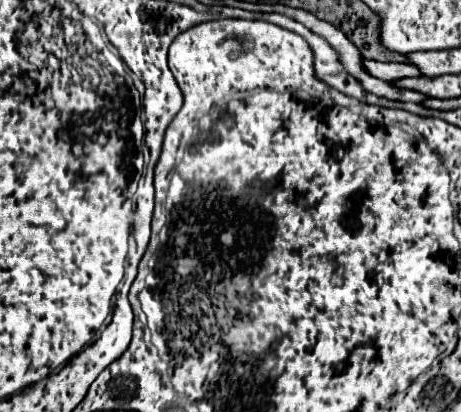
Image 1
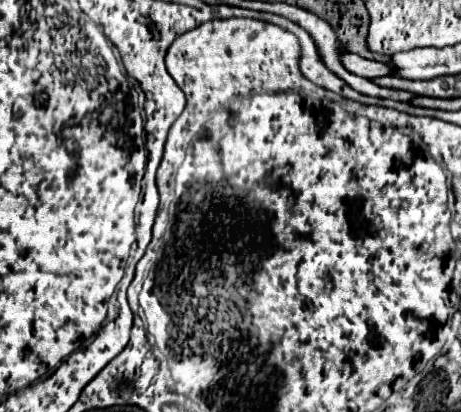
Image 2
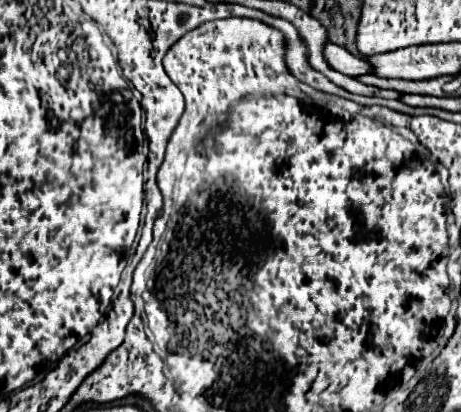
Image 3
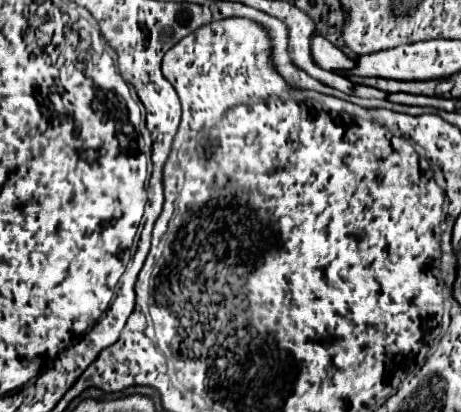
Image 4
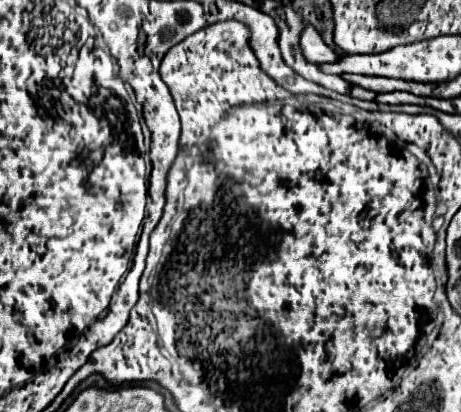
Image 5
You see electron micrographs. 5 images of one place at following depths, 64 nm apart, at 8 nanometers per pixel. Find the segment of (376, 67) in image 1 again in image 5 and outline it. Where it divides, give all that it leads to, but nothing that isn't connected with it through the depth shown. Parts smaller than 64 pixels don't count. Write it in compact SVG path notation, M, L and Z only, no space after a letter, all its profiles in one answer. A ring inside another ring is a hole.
M304 24L302 34L300 34L300 50L304 58L312 64L322 64L322 62L334 62L338 56L334 54L332 48L328 48L316 28L312 24Z

